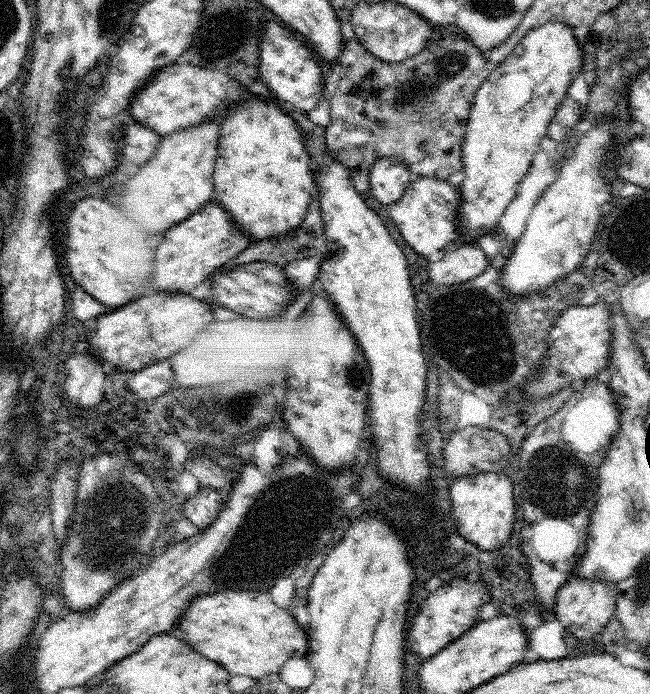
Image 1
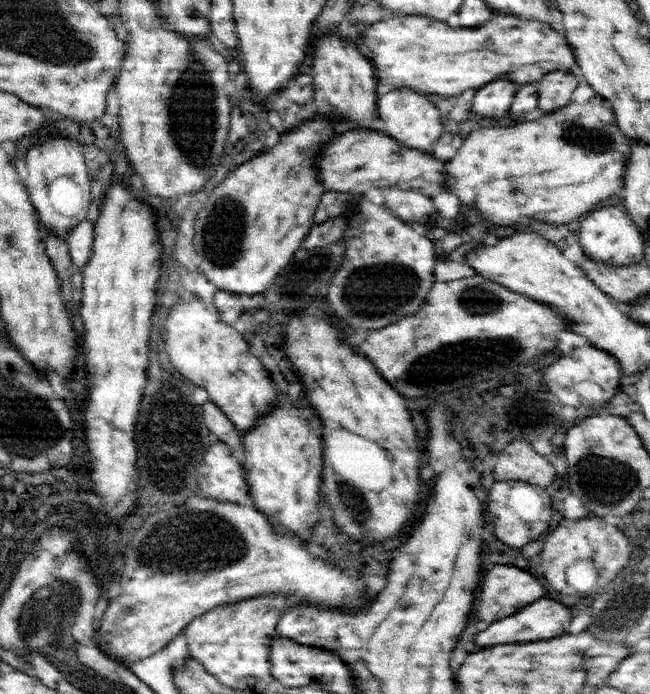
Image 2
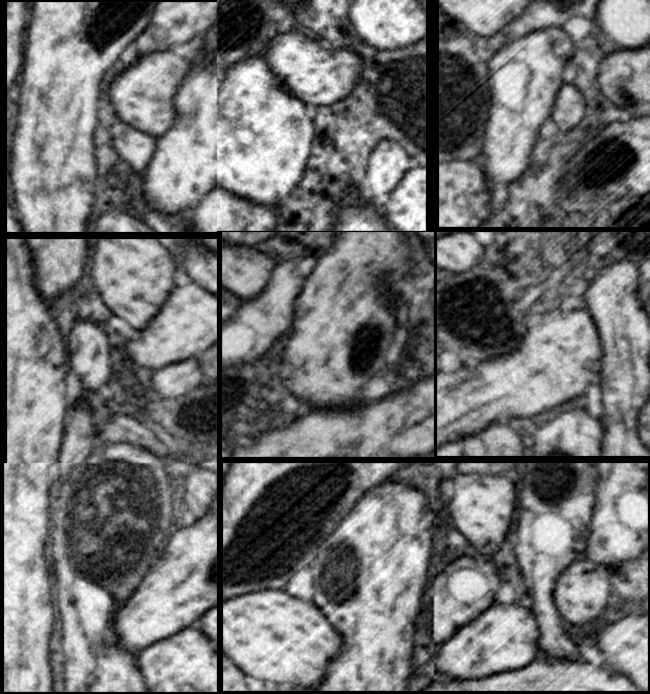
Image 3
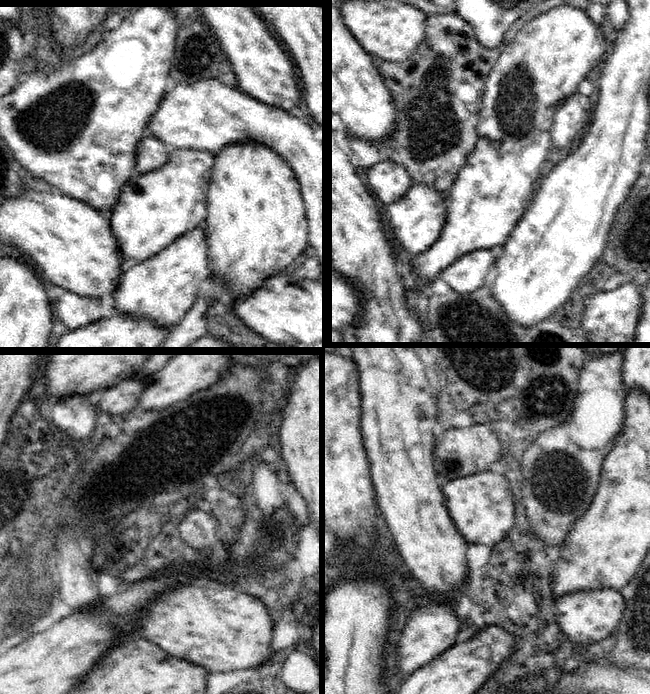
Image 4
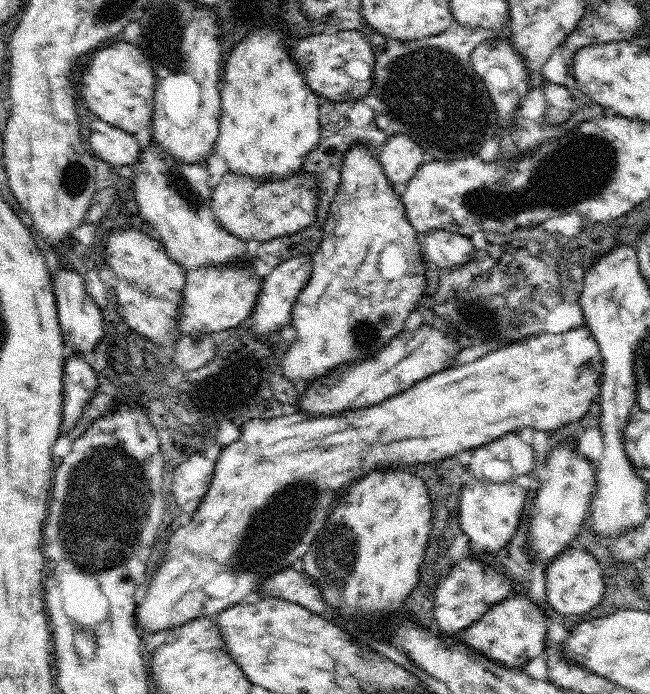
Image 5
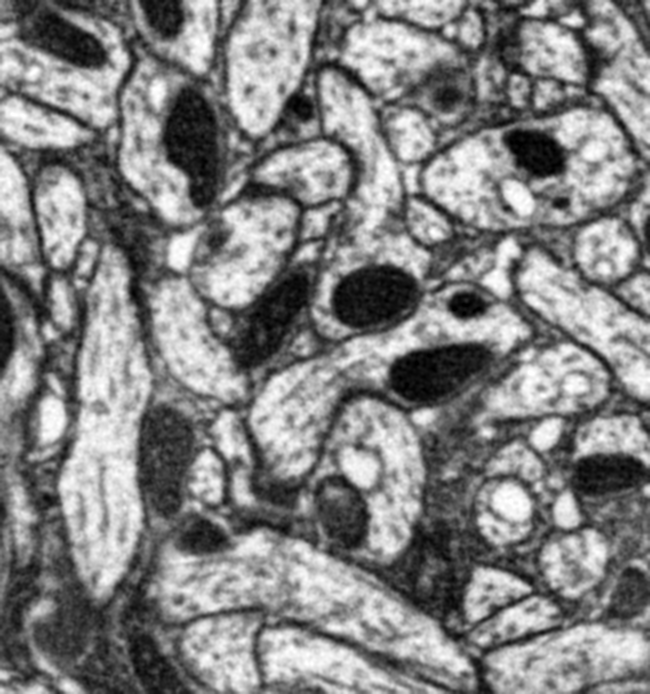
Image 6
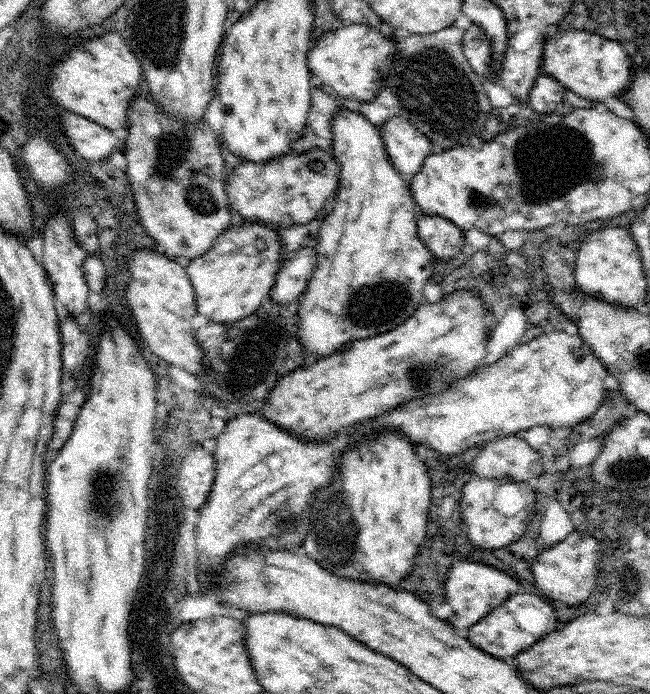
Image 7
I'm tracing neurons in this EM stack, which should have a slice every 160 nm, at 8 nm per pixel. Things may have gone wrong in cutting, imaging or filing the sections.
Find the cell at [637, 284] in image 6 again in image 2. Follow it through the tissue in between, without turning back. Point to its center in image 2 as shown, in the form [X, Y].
[629, 284]

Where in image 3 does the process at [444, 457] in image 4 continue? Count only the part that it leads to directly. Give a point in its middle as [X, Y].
[500, 449]

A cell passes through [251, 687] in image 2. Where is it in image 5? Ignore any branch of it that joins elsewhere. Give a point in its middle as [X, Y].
[193, 667]

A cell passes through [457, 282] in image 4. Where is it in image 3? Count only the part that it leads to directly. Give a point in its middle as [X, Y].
[458, 251]

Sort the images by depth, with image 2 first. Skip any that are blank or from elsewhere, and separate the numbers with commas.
2, 6, 7, 5, 3, 1, 4

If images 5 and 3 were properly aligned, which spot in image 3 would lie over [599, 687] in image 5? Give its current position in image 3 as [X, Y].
[597, 684]

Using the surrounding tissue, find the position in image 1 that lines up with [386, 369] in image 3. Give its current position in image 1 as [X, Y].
[381, 375]

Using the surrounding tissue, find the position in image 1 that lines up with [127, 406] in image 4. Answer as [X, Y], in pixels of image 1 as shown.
[134, 399]

